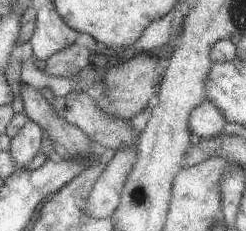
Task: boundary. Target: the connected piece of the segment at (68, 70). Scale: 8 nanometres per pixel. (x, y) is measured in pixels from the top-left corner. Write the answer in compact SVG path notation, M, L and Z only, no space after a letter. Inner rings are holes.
M69 45L69 47L61 49L59 53L53 53L51 57L47 57L41 73L43 75L53 75L53 77L73 79L79 71L83 71L87 65L91 65L89 55L93 55L93 53L87 47Z

